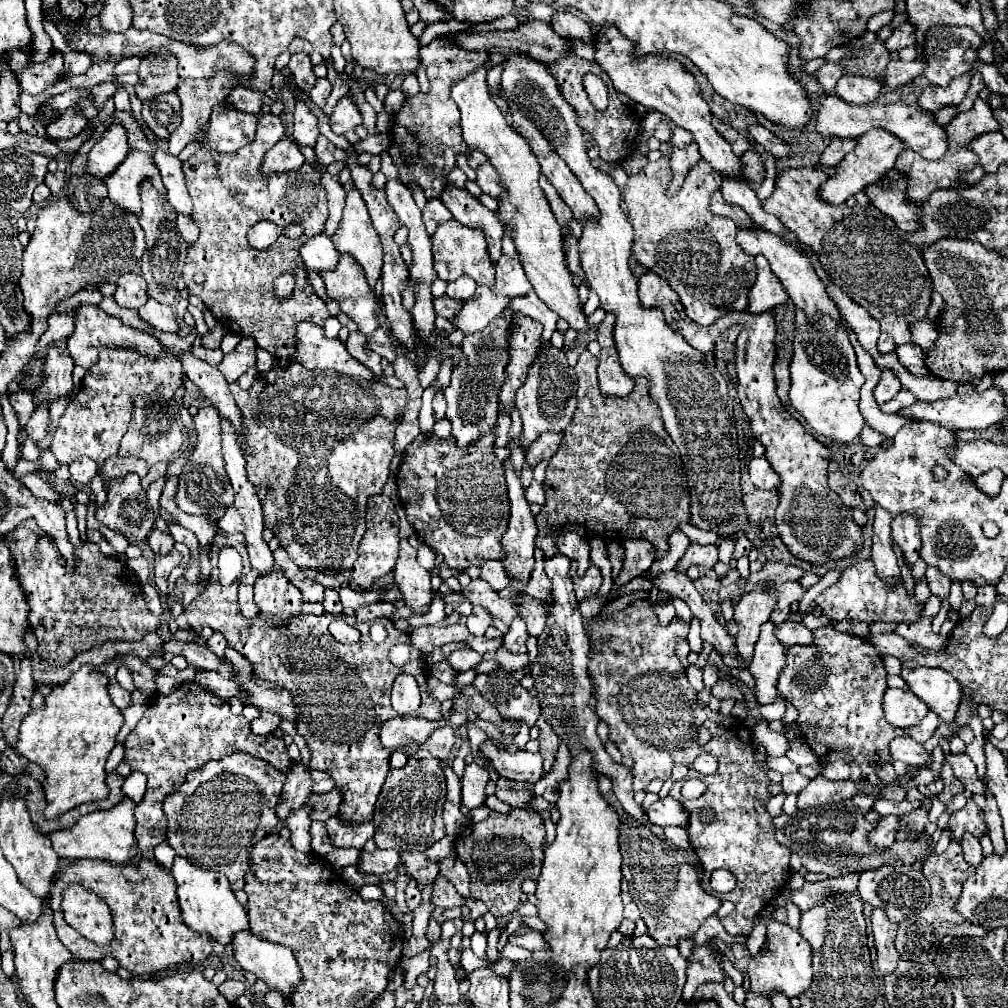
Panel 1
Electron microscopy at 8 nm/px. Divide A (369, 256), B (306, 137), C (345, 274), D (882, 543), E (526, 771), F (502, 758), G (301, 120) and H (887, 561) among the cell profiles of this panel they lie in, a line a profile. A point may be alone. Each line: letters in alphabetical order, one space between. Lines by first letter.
A
B G
C
D H
E F

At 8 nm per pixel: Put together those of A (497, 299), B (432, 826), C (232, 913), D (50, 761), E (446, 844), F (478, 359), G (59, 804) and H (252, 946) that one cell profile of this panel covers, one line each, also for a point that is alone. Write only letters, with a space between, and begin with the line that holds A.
A
B
C
D G
E
F
H

